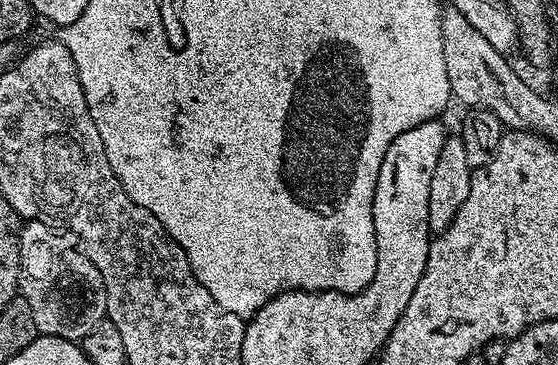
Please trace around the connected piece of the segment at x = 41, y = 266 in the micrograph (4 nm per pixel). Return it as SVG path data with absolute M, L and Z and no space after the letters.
M30 221L20 230L19 296L24 297L26 303L30 303L37 334L45 337L61 337L67 341L80 343L108 316L106 287L102 283L102 275L81 248L80 237L71 233L69 229L56 229L46 223Z

